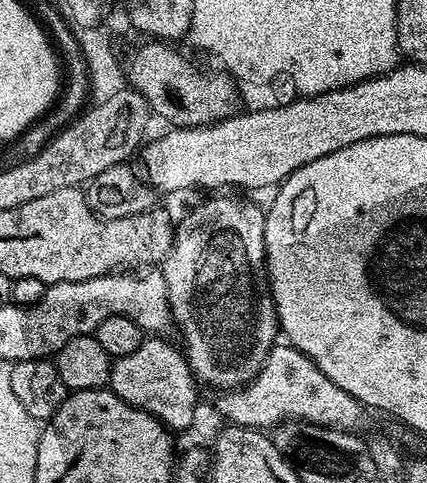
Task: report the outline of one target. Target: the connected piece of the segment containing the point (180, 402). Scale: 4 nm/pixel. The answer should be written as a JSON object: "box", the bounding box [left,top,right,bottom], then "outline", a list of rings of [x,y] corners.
{"box":[108,336,199,432],"outline":[[[161,336],[146,337],[135,352],[112,359],[108,389],[127,404],[158,418],[170,431],[178,432],[187,429],[197,414],[199,383],[193,377],[193,370],[184,353],[165,340]]]}

